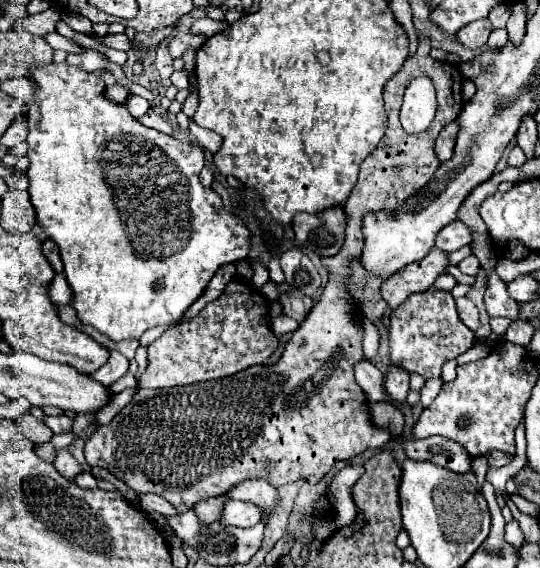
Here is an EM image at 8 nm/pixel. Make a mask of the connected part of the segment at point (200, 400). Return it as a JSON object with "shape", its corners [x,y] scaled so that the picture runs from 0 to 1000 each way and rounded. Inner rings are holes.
{"shape":[[[785,69],[770,97],[763,104],[752,104],[744,121],[726,136],[726,143],[719,143],[711,157],[719,227],[707,252],[667,290],[663,322],[637,357],[637,375],[644,389],[641,428],[626,449],[593,452],[596,467],[611,481],[611,495],[589,537],[578,540],[567,565],[544,583],[541,597],[530,604],[519,632],[507,643],[459,646],[437,660],[400,671],[356,674],[319,685],[256,685],[244,706],[200,748],[178,748],[178,759],[159,773],[156,805],[167,822],[189,822],[204,829],[215,843],[230,847],[252,868],[289,868],[311,886],[319,886],[330,903],[344,903],[378,879],[422,868],[422,861],[433,861],[444,847],[456,847],[459,840],[489,840],[496,843],[496,850],[504,850],[504,857],[544,850],[552,843],[589,850],[626,812],[656,808],[678,790],[700,790],[726,773],[715,755],[696,755],[696,748],[689,748],[689,734],[681,734],[681,702],[670,695],[667,678],[656,671],[656,643],[670,636],[674,621],[670,579],[659,569],[656,526],[648,509],[641,505],[641,484],[648,477],[644,467],[667,456],[667,438],[674,424],[667,403],[670,379],[696,368],[730,368],[796,319],[800,305],[815,290],[804,273],[804,248],[811,234],[830,217],[837,217],[856,192],[856,136],[848,121],[841,143],[841,118],[826,107],[800,107],[793,93],[796,76]],[[767,132],[789,132],[804,143],[811,195],[793,227],[770,238],[756,238],[737,213],[737,195],[748,153],[763,143]]]}

